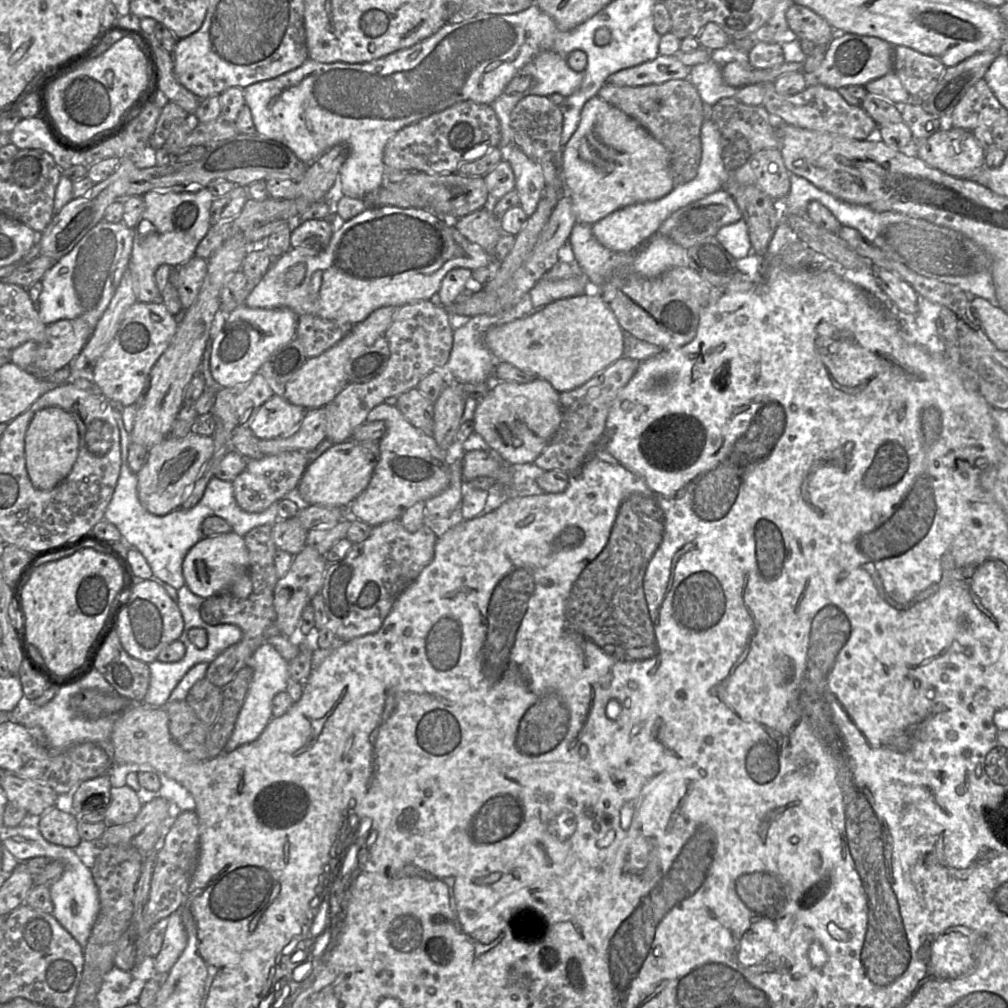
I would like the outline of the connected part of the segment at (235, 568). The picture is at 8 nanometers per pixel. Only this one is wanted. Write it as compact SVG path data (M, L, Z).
M235 532L203 537L188 551L182 563L185 585L204 599L220 592L230 592L242 599L248 598L253 589L248 568L249 553L244 537Z

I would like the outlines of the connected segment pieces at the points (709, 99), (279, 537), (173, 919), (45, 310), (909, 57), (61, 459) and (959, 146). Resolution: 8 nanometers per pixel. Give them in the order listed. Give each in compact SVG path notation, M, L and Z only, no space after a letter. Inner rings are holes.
M712 59L692 66L688 79L702 101L711 107L722 98L734 97L738 89L723 81L722 67Z
M297 517L278 520L272 526L272 537L277 549L284 550L292 556L298 555L306 546L308 530Z
M178 910L168 916L161 950L154 958L154 969L157 976L165 976L176 963L187 945L181 912Z
M122 221L97 223L72 248L45 272L37 310L47 326L59 320L81 317L94 329L107 309L123 273L128 268L134 230Z
M893 46L893 70L913 100L926 99L945 71L941 61L906 46Z
M59 407L38 411L25 436L26 469L32 485L41 491L55 488L71 471L78 455L79 432L74 418Z
M963 128L940 129L913 145L915 155L929 166L958 178L971 179L985 166L985 149Z

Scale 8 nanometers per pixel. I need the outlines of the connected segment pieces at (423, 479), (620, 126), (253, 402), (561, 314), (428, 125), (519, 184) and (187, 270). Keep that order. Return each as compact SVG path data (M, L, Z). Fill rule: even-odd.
M385 402L374 407L366 422L383 421L386 433L378 441L380 456L367 488L347 508L350 517L371 527L400 520L403 513L416 502L426 501L441 493L449 484L450 468L446 451L436 443L432 435L414 427L396 405Z
M597 95L585 103L579 125L563 150L562 176L577 222L591 226L626 206L658 200L676 187L666 147L636 120Z
M260 373L255 374L254 377L245 384L239 384L228 388L223 387L219 392L217 392L216 401L211 410L216 421L216 428L213 435L211 435L214 439L214 453L204 465L191 492L180 508L191 509L200 501L209 481L214 476L220 461L233 448L231 440L233 430L237 427L249 427L260 407L273 395L274 389Z
M592 289L586 294L556 300L535 313L512 322L493 326L483 335L483 345L500 361L548 381L559 393L576 389L623 356L624 331L613 311Z
M462 101L403 127L386 144L383 162L388 170L454 173L463 162L476 160L497 147L500 138L500 123L492 106Z
M515 145L504 151L504 160L509 162L514 173L519 206L531 216L545 188L542 168Z
M195 255L178 267L178 293L183 309L188 309L196 300L207 268L207 260Z

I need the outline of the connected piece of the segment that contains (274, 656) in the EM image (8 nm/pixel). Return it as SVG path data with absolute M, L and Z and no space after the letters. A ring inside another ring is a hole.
M269 644L261 645L248 660L254 673L249 685L243 706L239 712L234 730L223 751L230 752L236 748L255 741L272 719L272 702L276 694L287 691L287 681L290 677L288 661Z

